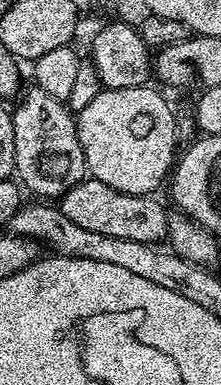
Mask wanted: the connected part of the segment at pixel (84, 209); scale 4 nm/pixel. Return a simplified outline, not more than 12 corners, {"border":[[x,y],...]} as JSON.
{"border":[[85,178],[57,207],[85,230],[159,246],[169,212],[154,195]]}

